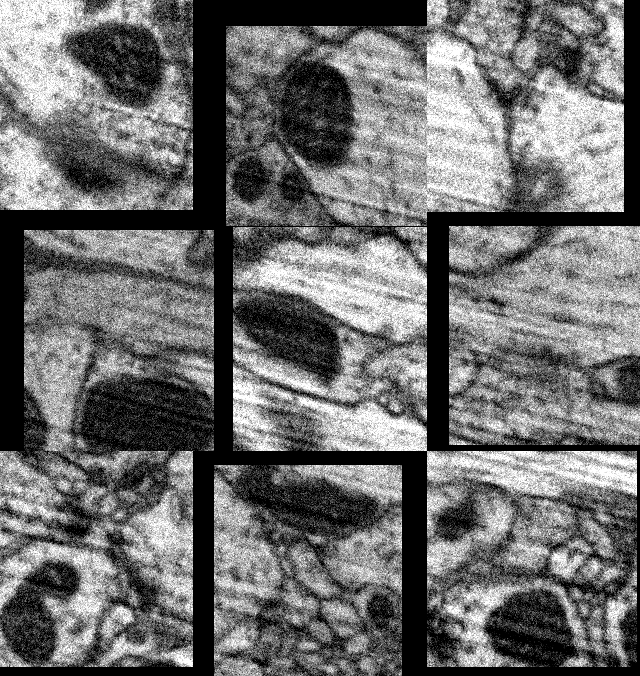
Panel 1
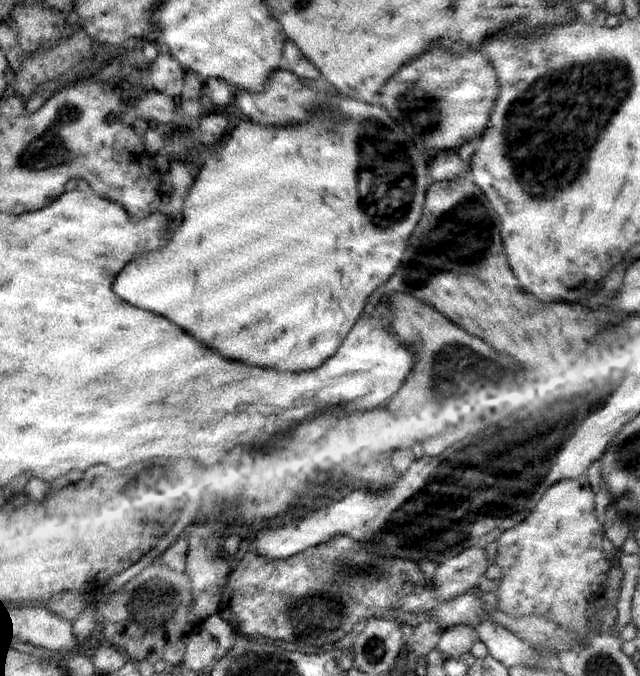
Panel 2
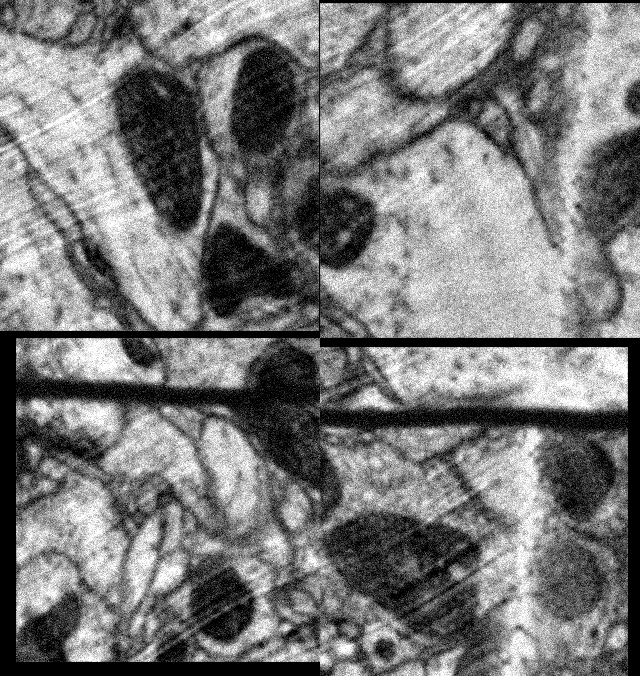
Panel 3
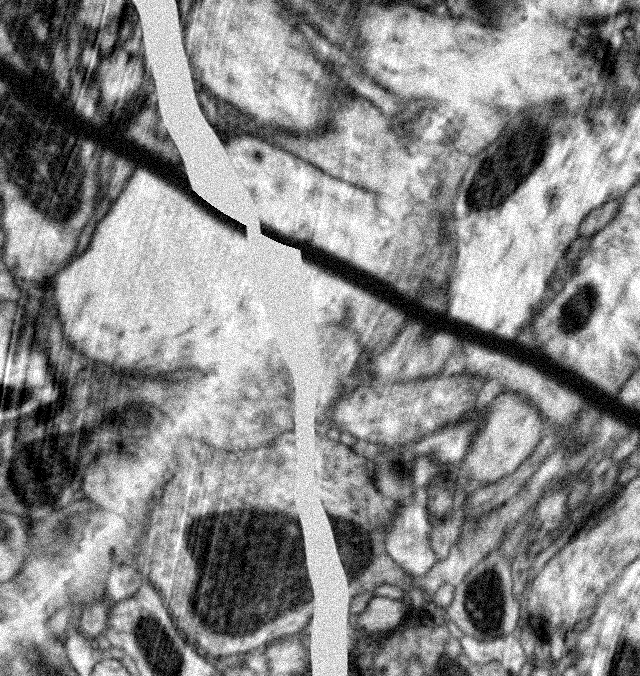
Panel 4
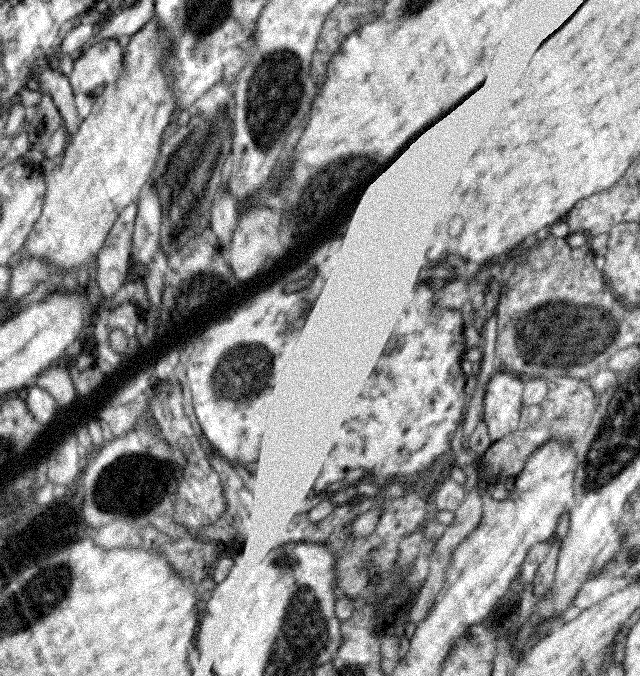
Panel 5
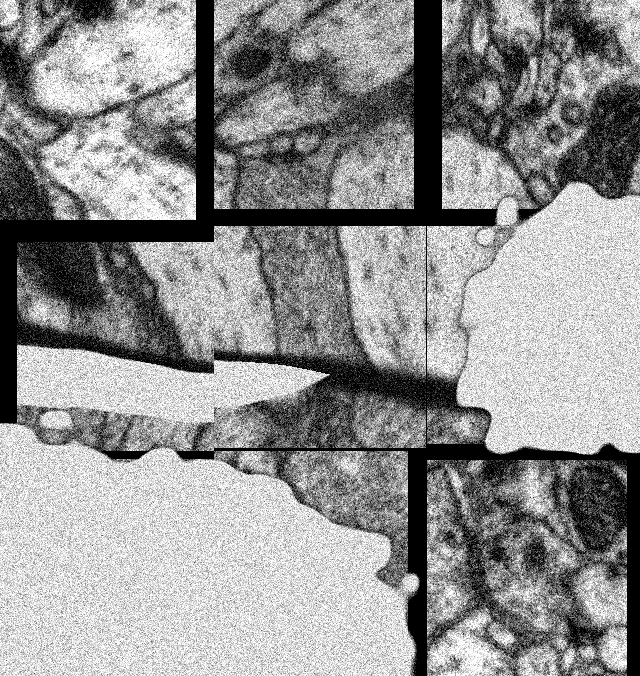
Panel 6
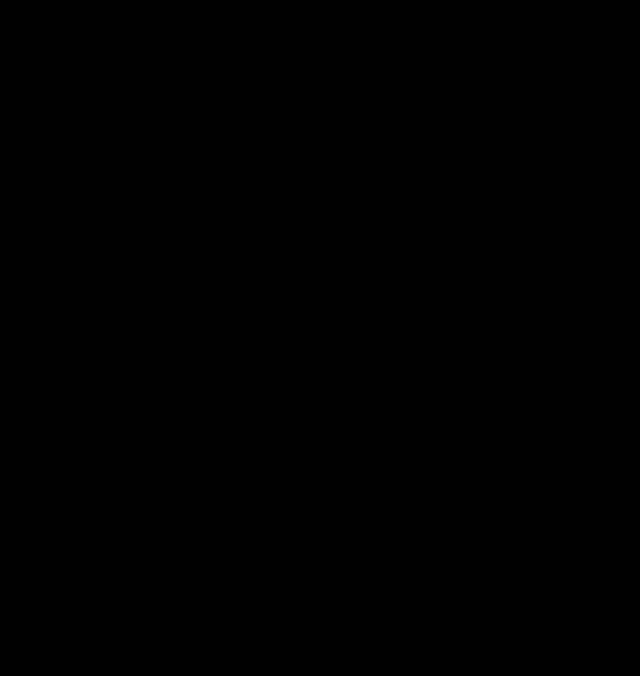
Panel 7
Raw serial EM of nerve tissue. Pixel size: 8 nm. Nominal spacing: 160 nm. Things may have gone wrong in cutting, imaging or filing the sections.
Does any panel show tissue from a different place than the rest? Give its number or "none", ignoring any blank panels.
5

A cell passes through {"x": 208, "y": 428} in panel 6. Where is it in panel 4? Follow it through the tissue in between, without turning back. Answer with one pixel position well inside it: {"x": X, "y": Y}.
{"x": 505, "y": 442}

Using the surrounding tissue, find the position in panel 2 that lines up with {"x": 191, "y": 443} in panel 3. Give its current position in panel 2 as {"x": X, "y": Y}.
{"x": 602, "y": 493}

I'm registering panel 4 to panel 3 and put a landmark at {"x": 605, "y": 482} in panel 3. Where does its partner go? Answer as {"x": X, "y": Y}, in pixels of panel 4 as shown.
{"x": 20, "y": 470}

